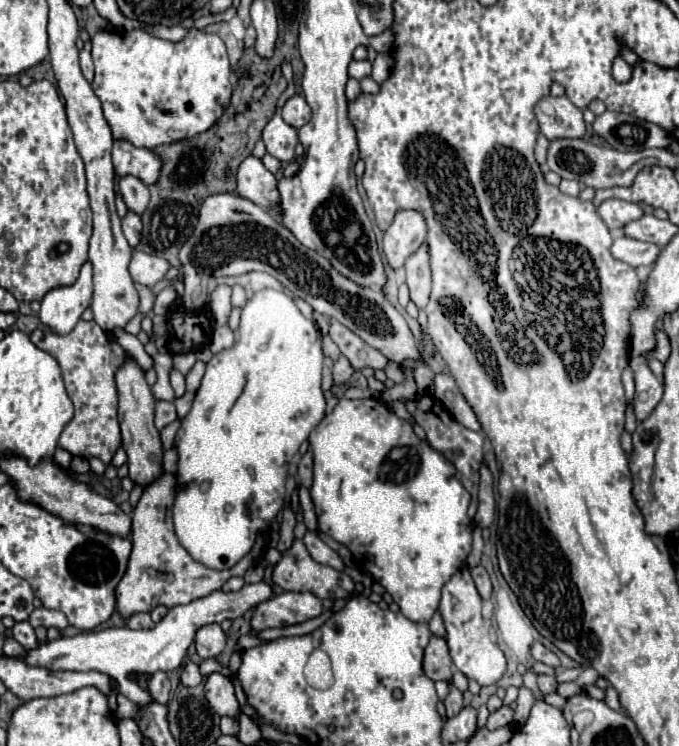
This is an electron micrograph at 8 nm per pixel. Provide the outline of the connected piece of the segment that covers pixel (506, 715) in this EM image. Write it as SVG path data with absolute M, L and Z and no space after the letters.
M501 706L497 712L493 712L487 720L487 728L489 730L495 730L495 728L501 728L501 726L507 726L513 722L513 714L515 710L511 706Z

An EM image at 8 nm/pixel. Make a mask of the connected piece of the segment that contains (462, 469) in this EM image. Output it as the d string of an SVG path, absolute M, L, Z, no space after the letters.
M419 396L417 398L417 412L413 414L413 418L425 430L429 444L437 452L441 452L449 462L453 462L453 466L457 468L459 480L473 494L471 496L471 504L469 504L469 516L473 518L475 510L477 510L477 480L479 480L479 466L481 466L481 460L483 460L483 436L479 432L473 432L473 430L461 426L457 420L453 420L443 410L443 406L435 398L431 398L431 396Z

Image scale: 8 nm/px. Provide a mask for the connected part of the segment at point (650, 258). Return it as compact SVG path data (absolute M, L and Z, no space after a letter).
M623 236L613 242L611 252L617 260L623 260L637 268L637 266L649 266L649 264L653 266L655 260L659 258L661 248L657 244L649 244L649 242L641 242L641 240Z

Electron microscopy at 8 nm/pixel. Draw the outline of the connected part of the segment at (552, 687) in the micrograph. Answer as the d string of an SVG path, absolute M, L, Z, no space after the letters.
M541 674L539 676L539 690L543 694L553 694L557 690L557 680L555 676L547 676L547 674Z

